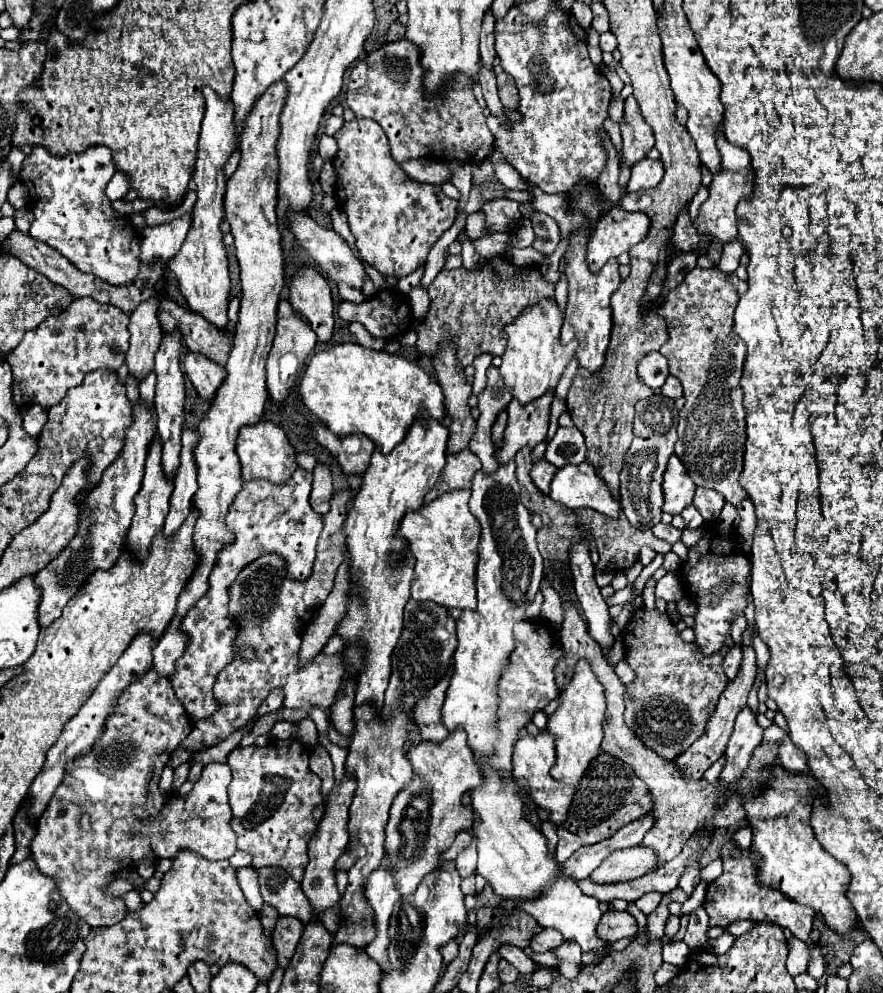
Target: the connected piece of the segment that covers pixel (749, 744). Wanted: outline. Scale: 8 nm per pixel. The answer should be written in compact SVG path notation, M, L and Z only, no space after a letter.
M750 707L742 709L742 713L738 713L736 717L734 733L726 747L726 765L720 773L722 781L726 783L738 781L742 771L748 767L754 747L762 741L762 735L764 735L764 729L758 725L756 713L750 711Z

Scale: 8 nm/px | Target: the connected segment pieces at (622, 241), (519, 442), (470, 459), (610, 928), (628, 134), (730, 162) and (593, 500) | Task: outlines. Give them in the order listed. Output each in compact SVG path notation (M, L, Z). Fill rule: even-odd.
M612 207L596 221L590 233L586 263L590 271L598 273L608 259L616 259L632 245L640 243L650 229L646 213L630 213L622 207Z
M548 391L544 397L520 405L518 401L510 401L508 405L508 425L504 431L502 445L496 447L494 459L504 465L510 461L518 449L530 447L534 449L540 441L544 441L546 431L548 431L548 417L550 417L550 403L552 403L554 391Z
M462 449L460 453L448 455L446 457L446 467L442 469L440 479L434 485L434 489L430 489L430 493L426 493L424 503L434 501L438 495L442 495L450 489L470 487L476 471L480 471L480 459L474 457L474 453L470 453L470 449Z
M610 909L608 913L602 915L602 921L598 925L598 935L610 943L624 939L624 937L634 937L639 932L636 919L626 913L626 911L616 911Z
M630 95L624 101L624 119L620 123L622 129L622 165L632 167L636 161L644 159L646 153L654 147L654 135L650 125L644 121L636 99Z
M718 133L718 151L722 155L722 173L714 175L712 185L710 185L710 197L706 203L700 207L698 219L696 219L696 229L714 241L726 245L738 237L738 217L736 217L736 207L742 199L750 197L752 187L754 187L754 171L750 167L750 155L748 151L732 145L726 141L724 133Z
M590 463L566 465L556 471L550 483L550 499L570 507L590 507L608 517L618 517L618 501L612 499L606 485L596 477Z

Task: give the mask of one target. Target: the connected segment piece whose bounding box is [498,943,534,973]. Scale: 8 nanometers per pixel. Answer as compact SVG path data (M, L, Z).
M502 945L500 949L498 949L498 953L504 957L504 959L508 959L520 973L530 973L532 969L534 969L534 961L520 949L520 947L516 947L516 945Z

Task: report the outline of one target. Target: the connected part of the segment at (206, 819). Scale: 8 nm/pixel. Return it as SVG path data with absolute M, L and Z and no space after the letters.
M150 669L138 683L130 685L114 713L108 717L102 739L90 753L78 757L66 765L66 777L52 795L46 811L38 819L38 833L32 841L32 859L40 873L50 877L60 889L70 909L82 917L90 927L114 925L124 919L126 907L120 897L106 895L102 889L110 883L110 875L122 869L134 869L142 855L172 859L178 849L192 849L206 859L228 859L236 851L236 835L230 829L232 811L228 805L226 789L230 785L230 767L226 763L210 763L204 767L202 777L194 783L194 789L180 799L176 793L162 795L158 779L168 763L170 753L190 733L192 725L186 717L184 705L178 701L170 681Z

